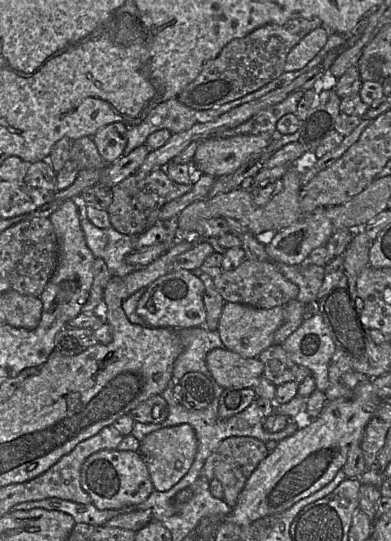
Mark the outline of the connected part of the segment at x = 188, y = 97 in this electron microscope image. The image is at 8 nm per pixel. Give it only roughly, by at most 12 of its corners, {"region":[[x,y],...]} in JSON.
{"region":[[319,18],[230,41],[176,99],[209,110],[281,75]]}

